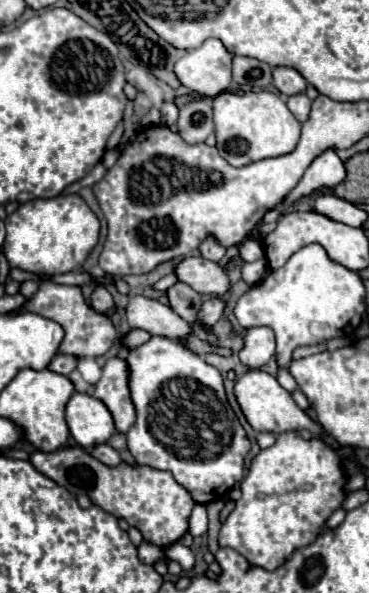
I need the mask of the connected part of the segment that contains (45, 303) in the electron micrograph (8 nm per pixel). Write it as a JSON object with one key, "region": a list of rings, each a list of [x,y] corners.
{"region":[[[43,280],[39,284],[39,290],[25,300],[25,304],[17,312],[35,312],[43,318],[49,318],[65,330],[65,338],[57,350],[57,354],[69,354],[75,358],[99,358],[103,356],[117,338],[117,328],[113,326],[111,318],[107,314],[95,312],[83,298],[83,292],[79,286],[63,286],[55,284],[51,280]]]}

